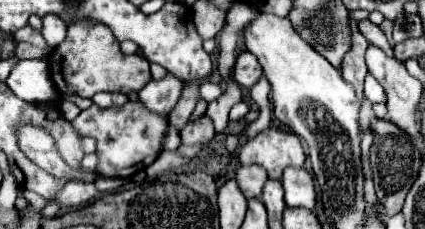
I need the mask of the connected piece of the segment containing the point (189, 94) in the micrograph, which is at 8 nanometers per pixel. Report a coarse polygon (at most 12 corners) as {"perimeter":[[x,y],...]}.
{"perimeter":[[186,83],[168,115],[172,127],[182,131],[188,123],[200,93],[200,83]]}

